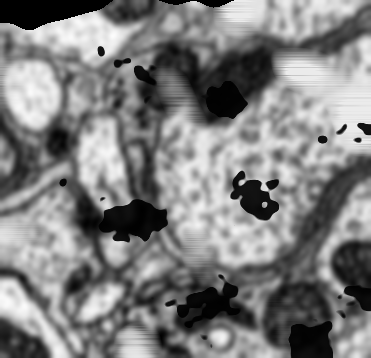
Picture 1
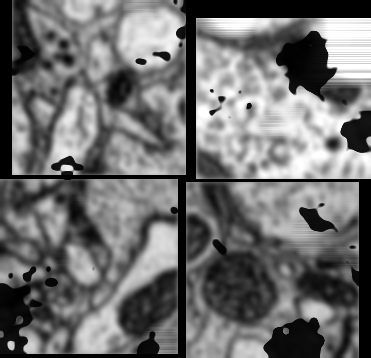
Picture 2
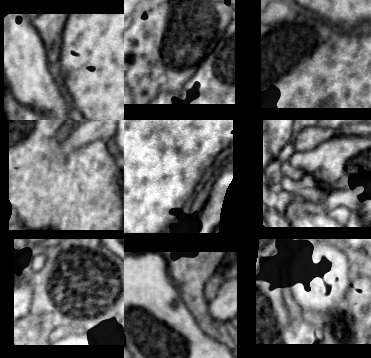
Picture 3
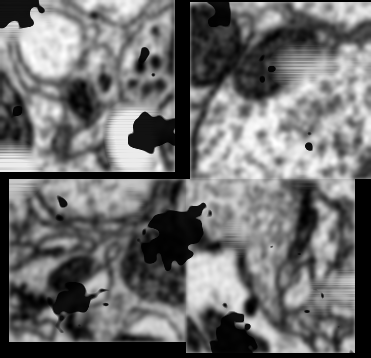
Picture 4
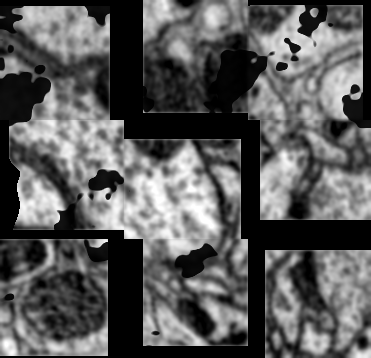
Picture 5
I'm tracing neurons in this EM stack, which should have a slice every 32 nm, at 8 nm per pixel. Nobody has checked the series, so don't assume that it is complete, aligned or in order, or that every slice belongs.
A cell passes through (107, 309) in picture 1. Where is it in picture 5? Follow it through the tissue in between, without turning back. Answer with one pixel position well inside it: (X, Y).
(312, 340)

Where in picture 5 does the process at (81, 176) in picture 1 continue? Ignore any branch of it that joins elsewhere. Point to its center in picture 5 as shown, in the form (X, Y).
(275, 188)

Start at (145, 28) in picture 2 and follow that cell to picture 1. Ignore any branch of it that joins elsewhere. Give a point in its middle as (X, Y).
(34, 100)

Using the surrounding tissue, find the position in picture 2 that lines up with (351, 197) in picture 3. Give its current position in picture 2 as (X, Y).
(351, 323)

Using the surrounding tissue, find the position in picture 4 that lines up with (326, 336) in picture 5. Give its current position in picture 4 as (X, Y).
(285, 293)

